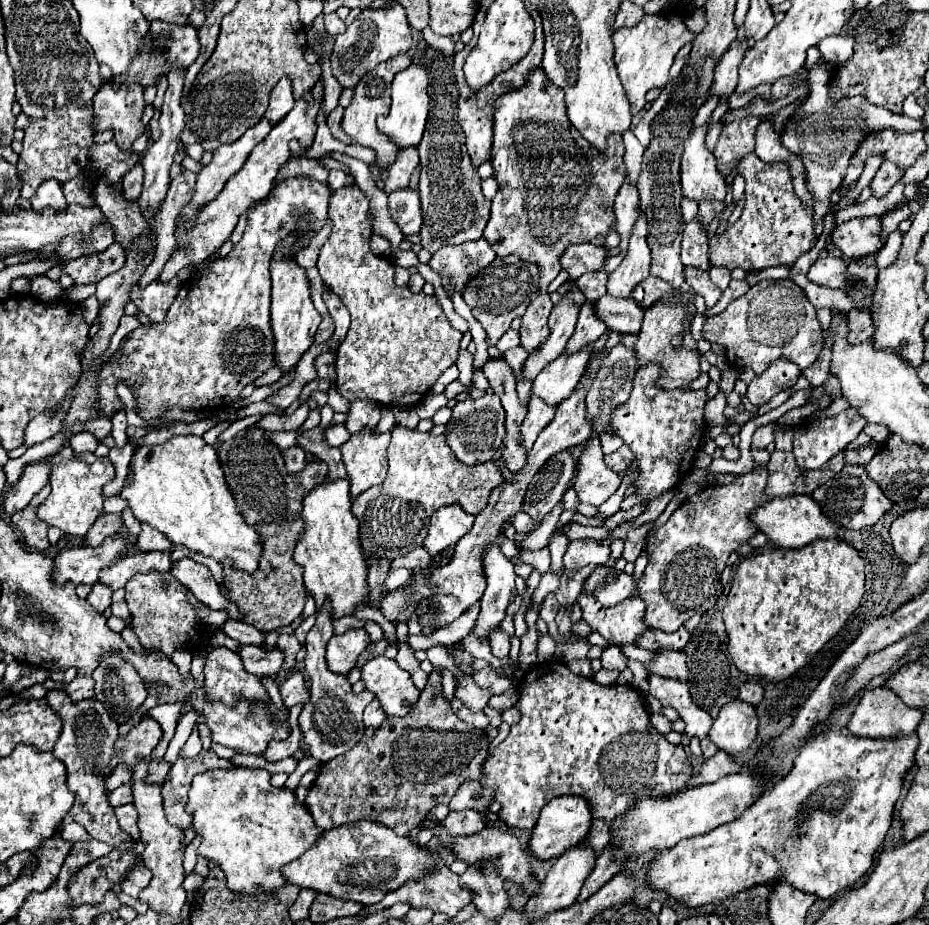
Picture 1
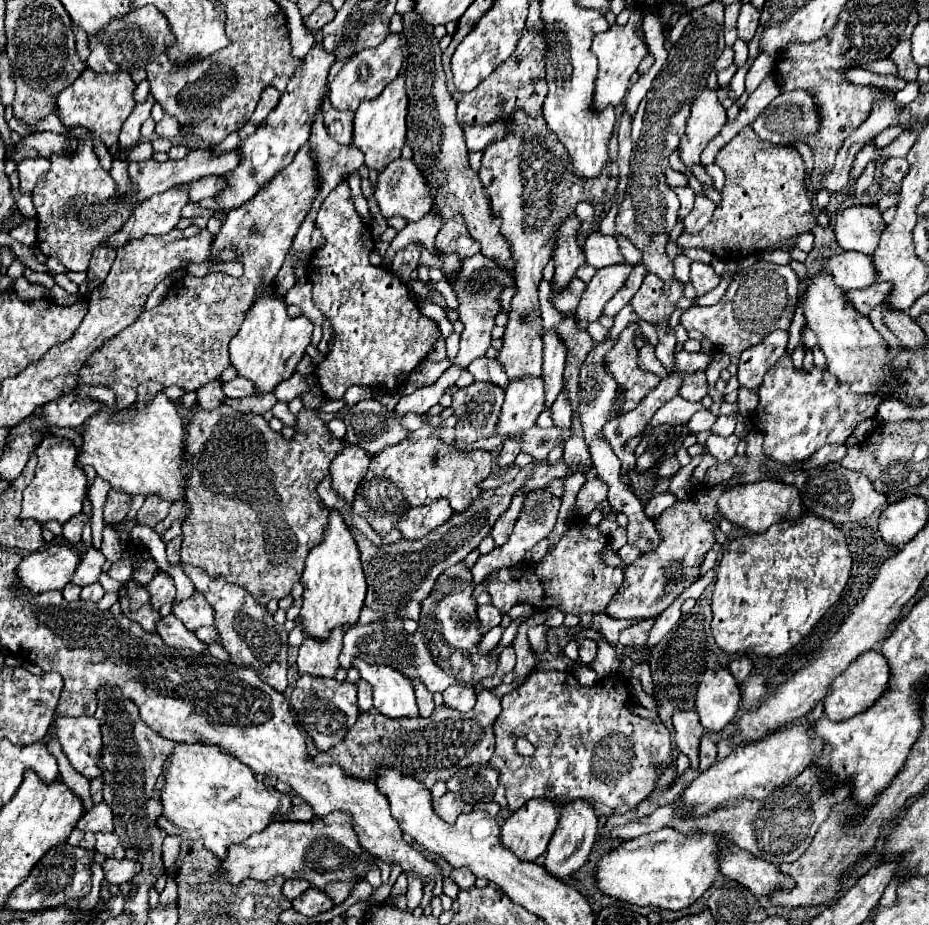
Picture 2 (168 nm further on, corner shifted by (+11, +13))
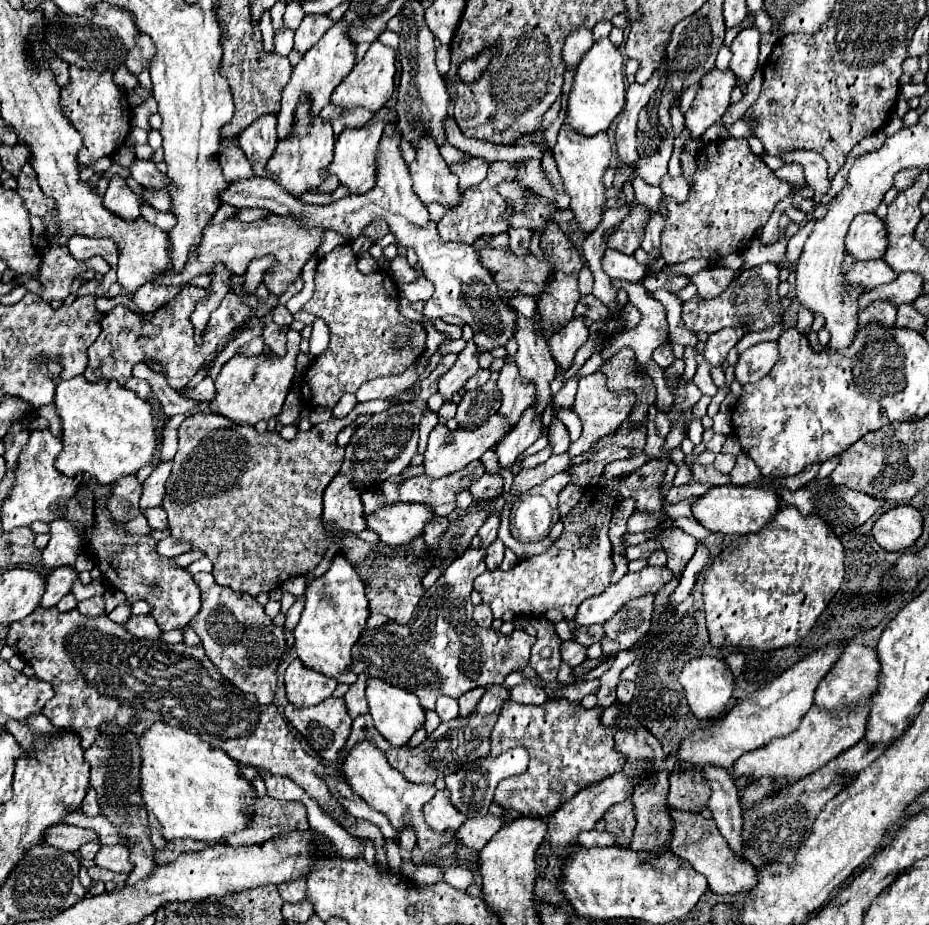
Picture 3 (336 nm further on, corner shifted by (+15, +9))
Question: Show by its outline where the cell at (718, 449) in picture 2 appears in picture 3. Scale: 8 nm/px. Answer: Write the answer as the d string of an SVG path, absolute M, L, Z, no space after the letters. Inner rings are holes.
M716 454L716 460L714 460L714 468L722 474L730 474L730 470L734 468L736 464L736 456L734 454Z

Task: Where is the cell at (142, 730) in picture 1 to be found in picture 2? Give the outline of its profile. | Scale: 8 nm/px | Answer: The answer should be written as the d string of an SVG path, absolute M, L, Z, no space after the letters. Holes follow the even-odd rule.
M56 718L42 740L44 744L48 744L52 732L58 736L60 748L76 772L88 780L100 776L96 764L96 760L100 760L100 728L94 718Z

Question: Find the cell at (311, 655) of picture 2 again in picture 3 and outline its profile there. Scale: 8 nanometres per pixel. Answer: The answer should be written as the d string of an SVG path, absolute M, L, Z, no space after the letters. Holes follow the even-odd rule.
M292 660L286 668L286 694L294 706L314 706L332 696L338 680L332 676L324 676L320 672L312 672L312 668L304 668L300 660Z

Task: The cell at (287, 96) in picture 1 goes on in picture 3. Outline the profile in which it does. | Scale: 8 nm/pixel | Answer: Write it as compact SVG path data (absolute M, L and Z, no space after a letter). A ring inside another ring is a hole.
M276 114L260 116L254 124L250 124L240 136L238 146L244 150L248 160L252 160L254 174L262 178L272 178L272 174L266 172L266 162L270 160L272 152L276 150L278 138L276 138Z

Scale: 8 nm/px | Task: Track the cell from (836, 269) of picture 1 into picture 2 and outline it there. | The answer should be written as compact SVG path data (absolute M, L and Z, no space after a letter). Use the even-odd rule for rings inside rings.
M842 252L830 260L822 258L820 264L822 268L828 268L828 272L832 272L836 284L842 290L868 288L878 278L872 256L866 256L860 252Z

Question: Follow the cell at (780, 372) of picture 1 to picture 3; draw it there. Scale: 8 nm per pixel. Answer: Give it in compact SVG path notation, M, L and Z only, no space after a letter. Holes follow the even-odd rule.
M760 342L740 354L736 364L736 380L744 386L766 376L778 360L778 342Z

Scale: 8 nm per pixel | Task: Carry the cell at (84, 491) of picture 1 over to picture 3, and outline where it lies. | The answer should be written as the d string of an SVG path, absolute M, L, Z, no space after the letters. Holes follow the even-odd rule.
M48 428L30 432L28 446L22 450L18 458L18 474L16 484L12 488L12 496L2 506L2 526L4 532L12 532L20 526L30 526L32 522L54 522L56 518L62 518L66 512L66 502L74 496L78 486L82 484L82 476L64 476L56 472L54 460L62 452L62 440L54 438ZM58 504L58 508L52 510L52 506Z

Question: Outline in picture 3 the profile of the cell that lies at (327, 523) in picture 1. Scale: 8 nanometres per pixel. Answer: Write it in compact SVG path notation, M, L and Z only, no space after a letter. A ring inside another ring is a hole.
M336 554L332 558L332 566L320 578L308 582L304 598L306 604L294 630L294 648L298 658L312 670L334 676L340 682L348 682L346 670L352 664L352 644L358 640L366 618L370 616L364 582L356 568L342 554Z

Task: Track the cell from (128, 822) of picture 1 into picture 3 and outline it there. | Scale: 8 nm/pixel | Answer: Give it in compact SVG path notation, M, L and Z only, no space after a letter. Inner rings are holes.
M56 824L46 832L44 842L56 848L62 848L66 852L74 852L78 850L82 844L86 842L100 842L100 836L90 830L90 828L78 828L78 826L70 826L70 824Z

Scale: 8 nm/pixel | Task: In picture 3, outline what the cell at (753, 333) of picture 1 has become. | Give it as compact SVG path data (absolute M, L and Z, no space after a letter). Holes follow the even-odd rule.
M762 264L740 272L740 276L736 276L736 280L732 280L732 284L712 300L694 296L690 302L682 306L684 326L692 332L702 330L712 334L722 328L748 328L748 332L758 332L780 324L784 308L780 304L782 298L778 296L778 272L780 270L776 264Z

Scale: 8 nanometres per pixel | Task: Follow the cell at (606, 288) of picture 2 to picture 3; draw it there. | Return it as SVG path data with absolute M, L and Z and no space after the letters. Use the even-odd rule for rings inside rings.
M576 316L572 318L560 332L552 336L548 342L552 358L562 366L562 370L570 368L576 350L588 340L588 326L586 326L586 316Z

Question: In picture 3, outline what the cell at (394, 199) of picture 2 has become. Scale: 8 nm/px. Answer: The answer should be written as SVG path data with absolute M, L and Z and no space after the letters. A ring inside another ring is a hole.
M424 136L416 146L416 158L410 164L410 176L414 182L412 188L424 204L440 202L450 208L460 204L462 196L458 192L458 176L450 172L448 164L440 156L440 150L428 136Z

